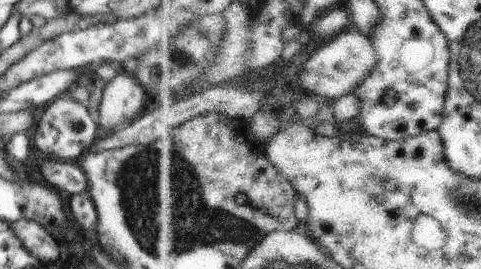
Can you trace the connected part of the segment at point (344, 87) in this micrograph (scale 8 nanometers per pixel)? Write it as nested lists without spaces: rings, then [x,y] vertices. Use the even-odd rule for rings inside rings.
[[[342,32],[336,39],[328,41],[305,63],[300,73],[302,87],[307,93],[322,100],[341,100],[351,94],[371,76],[379,64],[380,53],[375,41],[362,32]]]

